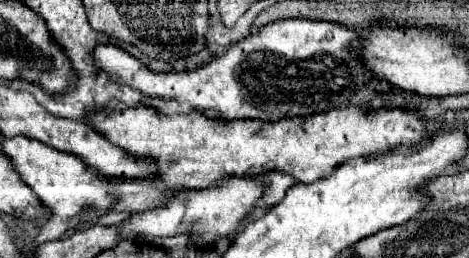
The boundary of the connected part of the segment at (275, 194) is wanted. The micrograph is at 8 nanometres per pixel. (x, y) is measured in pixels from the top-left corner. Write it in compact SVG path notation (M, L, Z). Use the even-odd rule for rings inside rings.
M270 173L270 175L266 175L266 181L268 181L268 191L266 191L266 195L258 201L258 209L268 209L268 207L272 207L272 205L276 205L278 201L282 201L282 197L284 197L284 193L286 193L286 189L290 187L290 185L294 185L294 179L290 177L290 175L280 175L280 173Z

